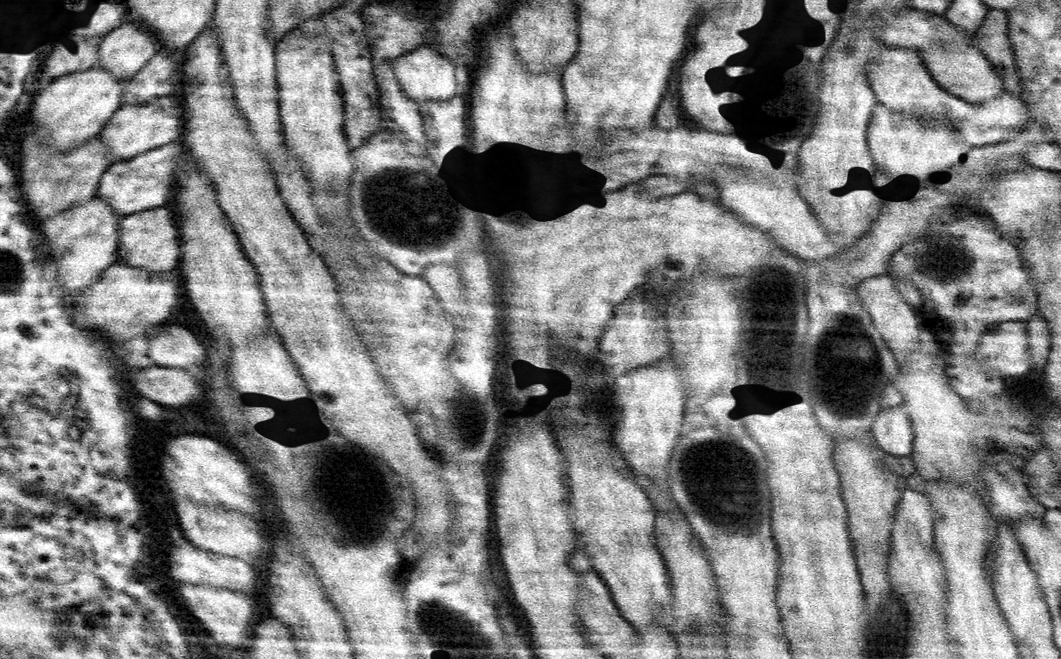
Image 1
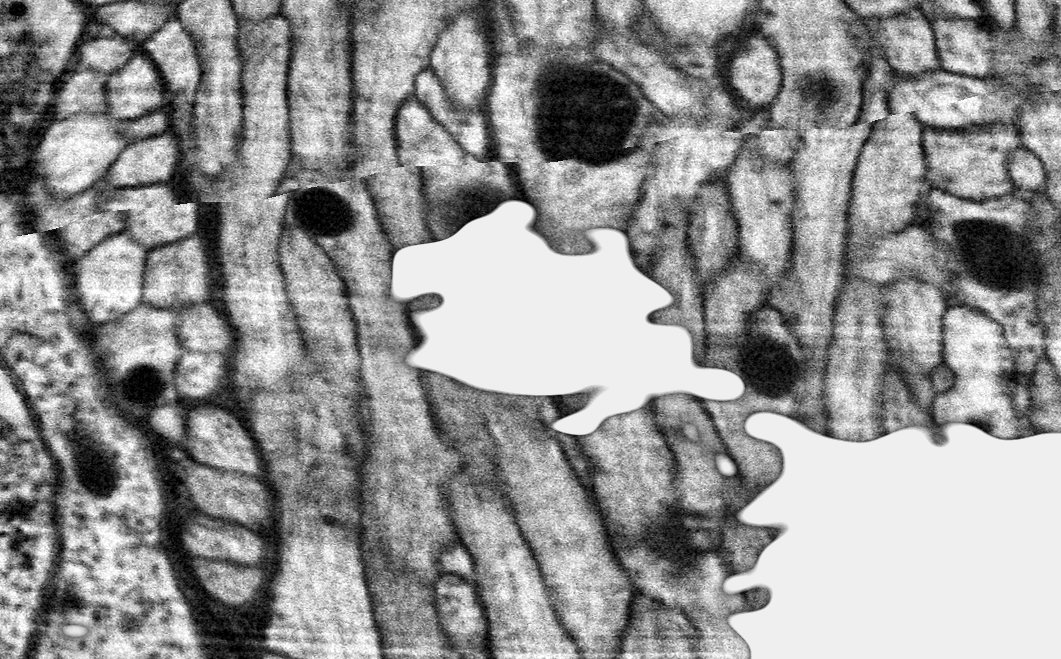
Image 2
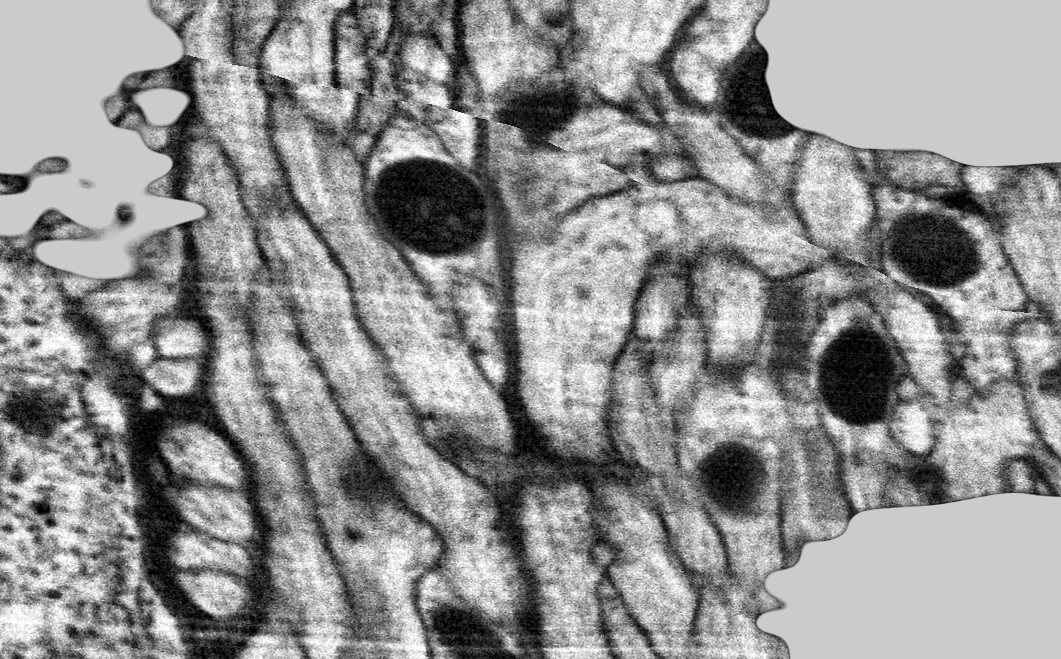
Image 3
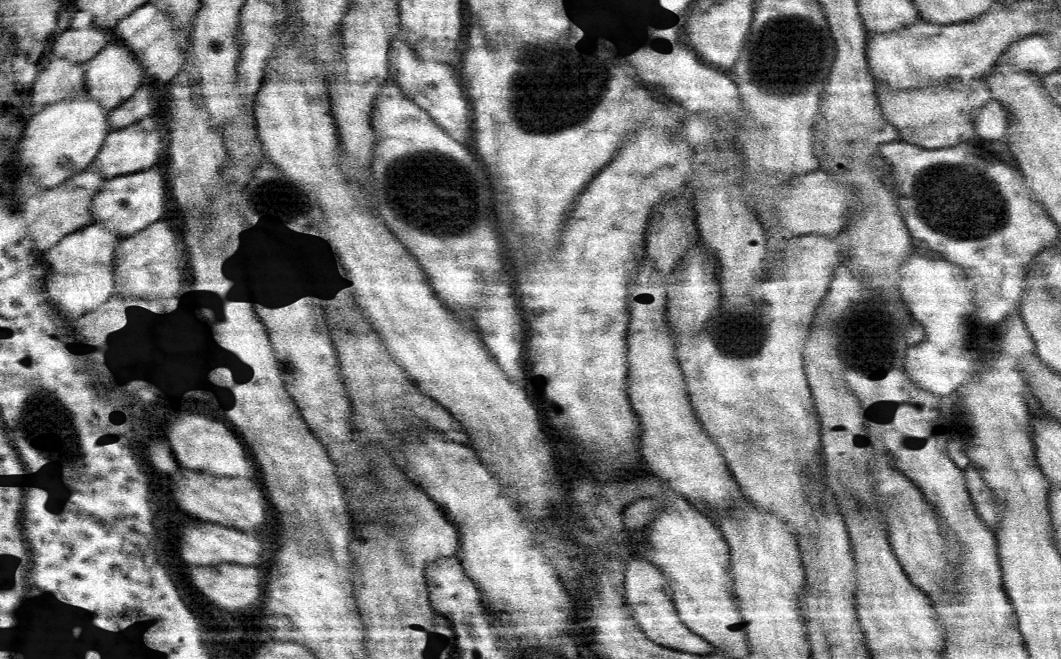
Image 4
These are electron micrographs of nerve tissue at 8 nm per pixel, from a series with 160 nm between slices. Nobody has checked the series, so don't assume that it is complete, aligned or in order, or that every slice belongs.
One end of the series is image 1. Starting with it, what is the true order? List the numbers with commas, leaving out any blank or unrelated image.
1, 3, 4, 2

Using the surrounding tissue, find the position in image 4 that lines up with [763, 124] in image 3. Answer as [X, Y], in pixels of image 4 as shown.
[781, 92]

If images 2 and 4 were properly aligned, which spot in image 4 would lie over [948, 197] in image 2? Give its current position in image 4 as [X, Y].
[904, 143]

